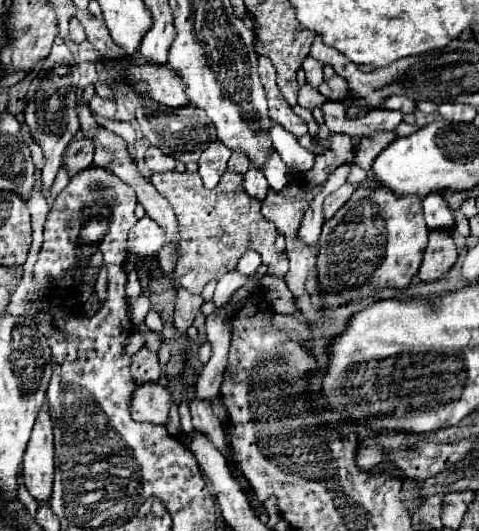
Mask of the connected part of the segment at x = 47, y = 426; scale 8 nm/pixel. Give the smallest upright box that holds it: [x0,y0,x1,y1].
[23,403,55,505]

